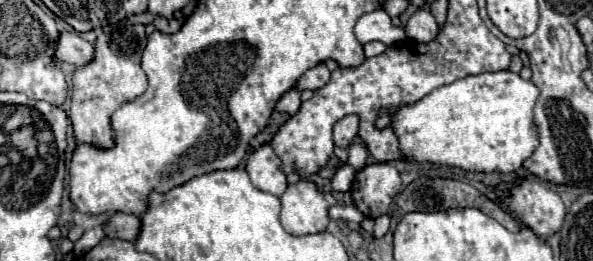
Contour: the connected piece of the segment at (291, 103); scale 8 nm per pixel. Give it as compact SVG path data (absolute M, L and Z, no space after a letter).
M290 89L288 93L284 93L284 97L280 97L280 101L276 103L276 111L286 111L290 115L294 115L302 105L300 99L300 91L298 89Z

